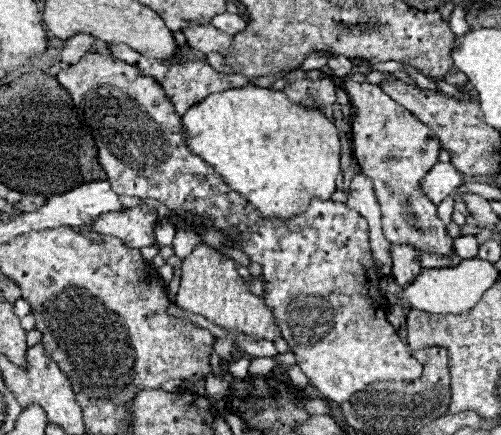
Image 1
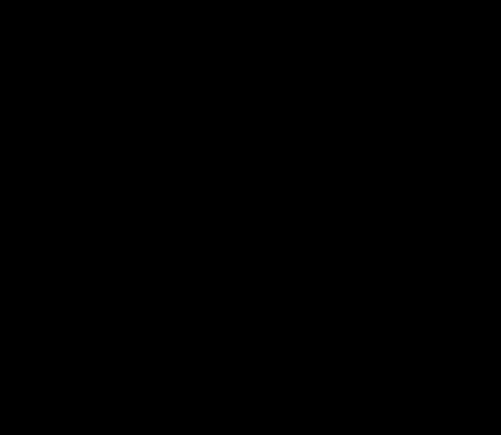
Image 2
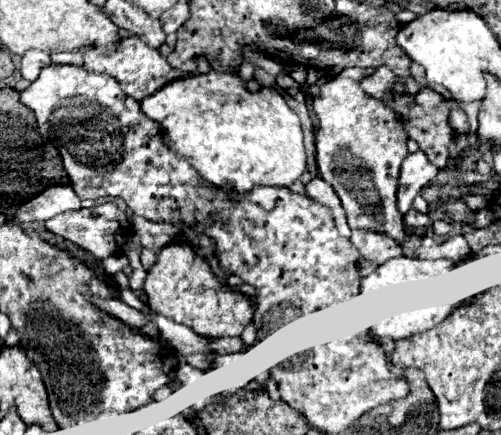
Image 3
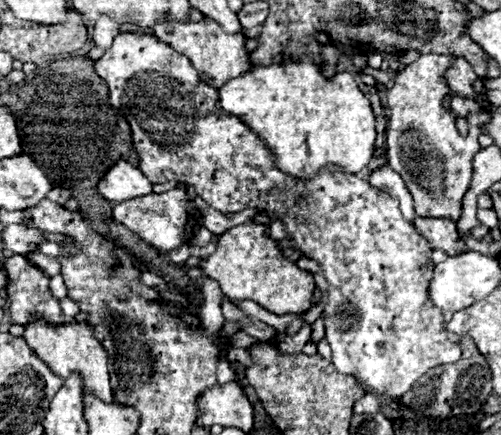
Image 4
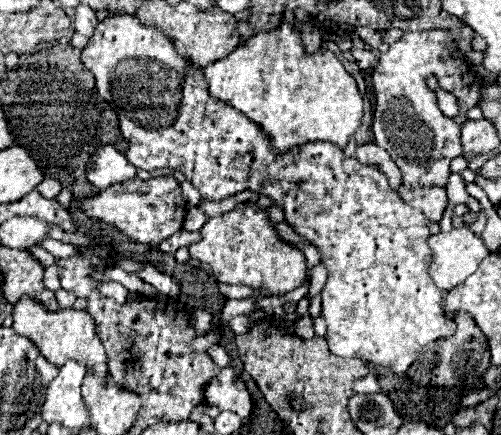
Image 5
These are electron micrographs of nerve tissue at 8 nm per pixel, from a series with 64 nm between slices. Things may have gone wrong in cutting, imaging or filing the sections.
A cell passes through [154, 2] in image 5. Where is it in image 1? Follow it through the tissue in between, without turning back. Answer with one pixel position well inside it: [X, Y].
[190, 82]

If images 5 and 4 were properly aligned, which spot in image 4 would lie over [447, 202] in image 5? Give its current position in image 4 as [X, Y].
[458, 225]

